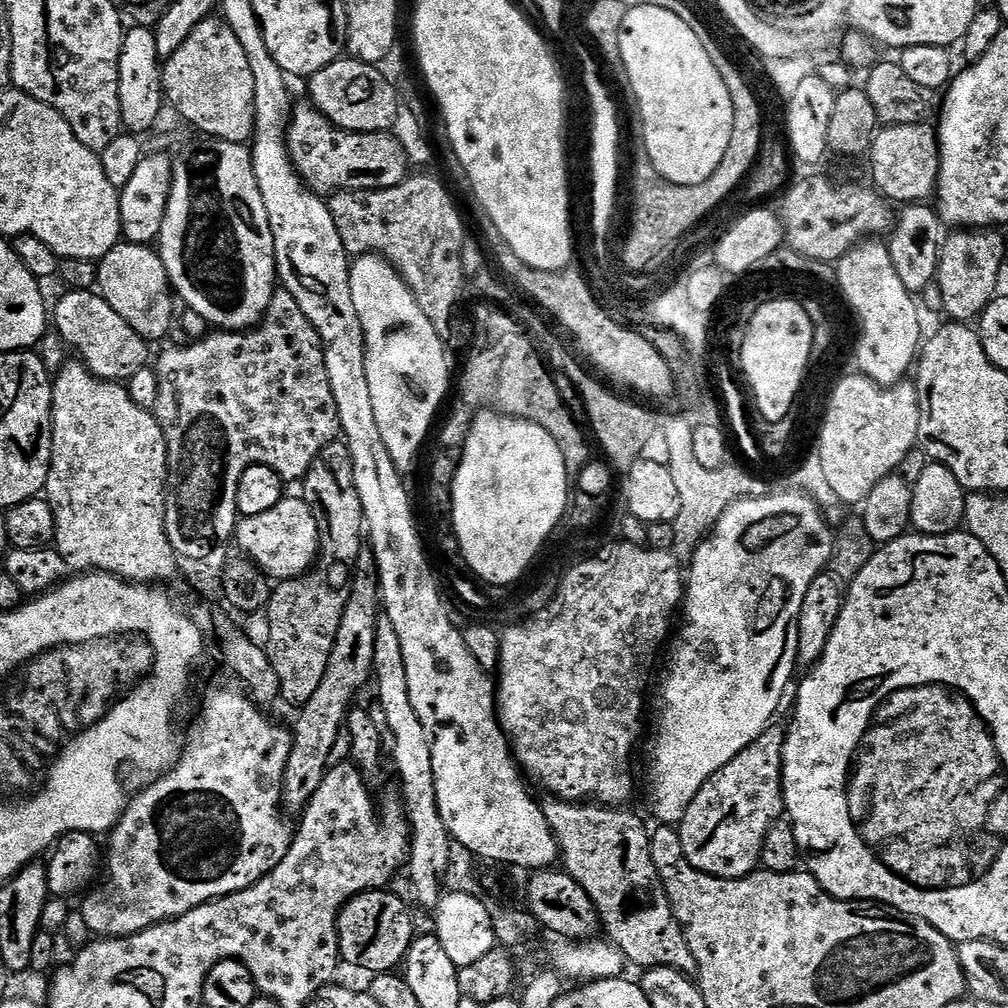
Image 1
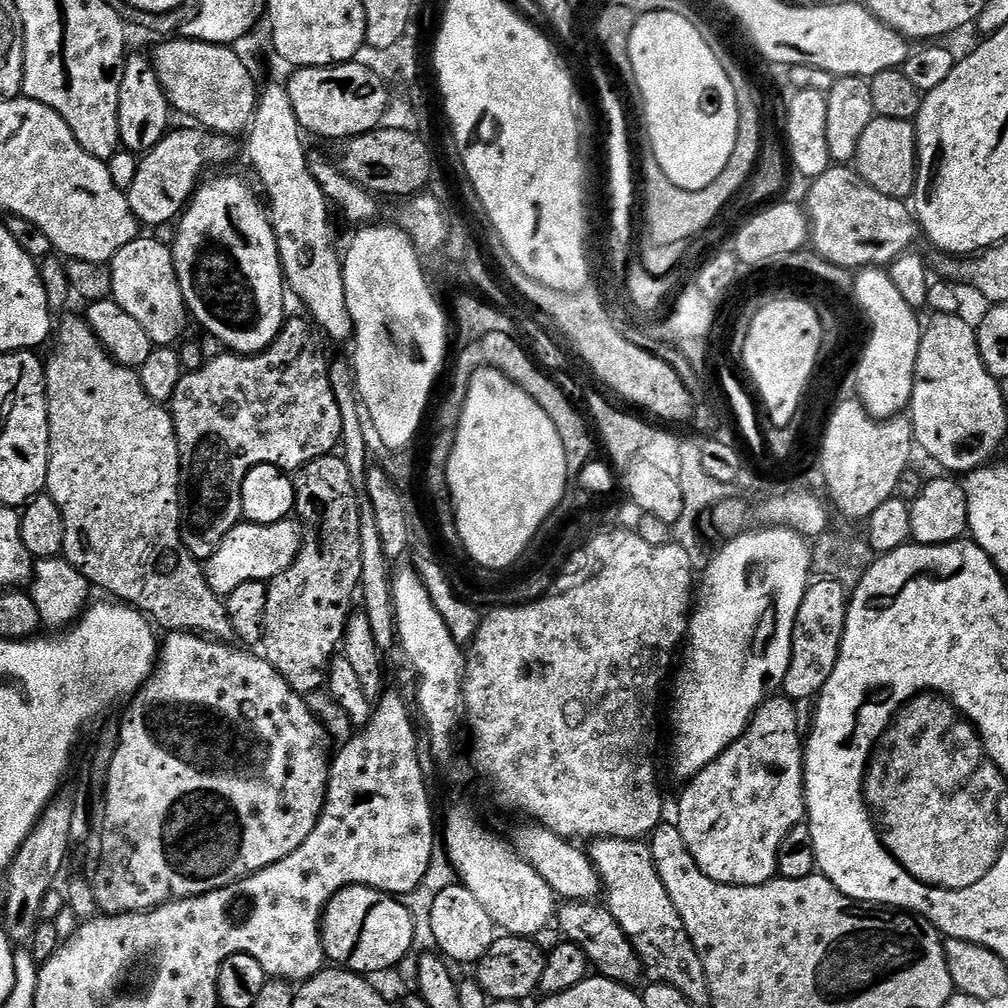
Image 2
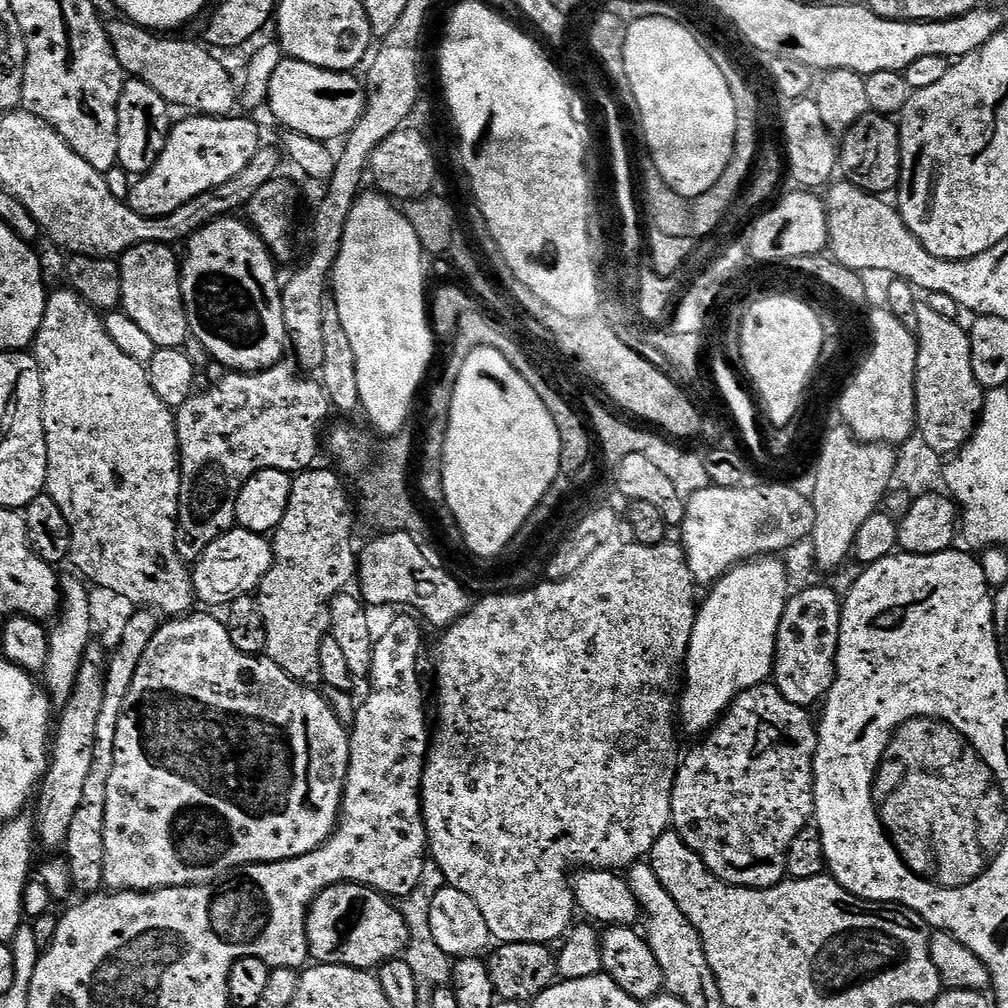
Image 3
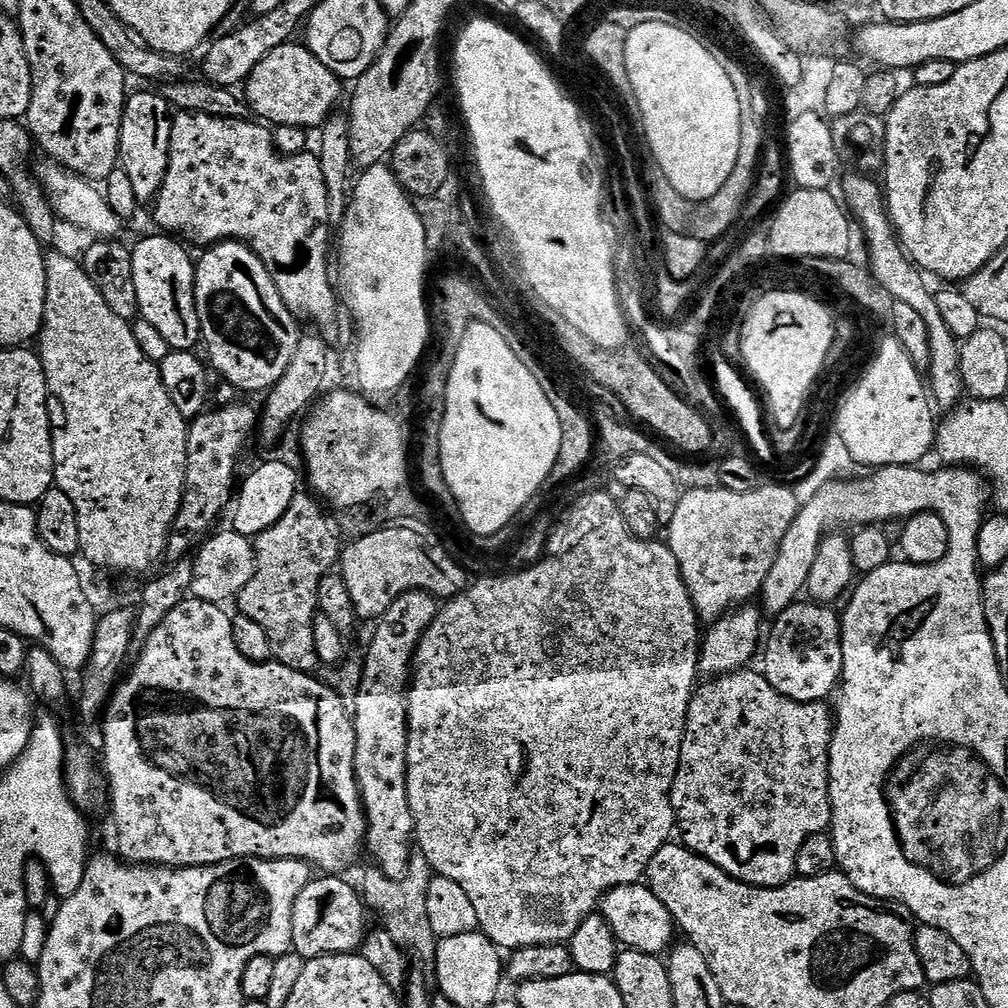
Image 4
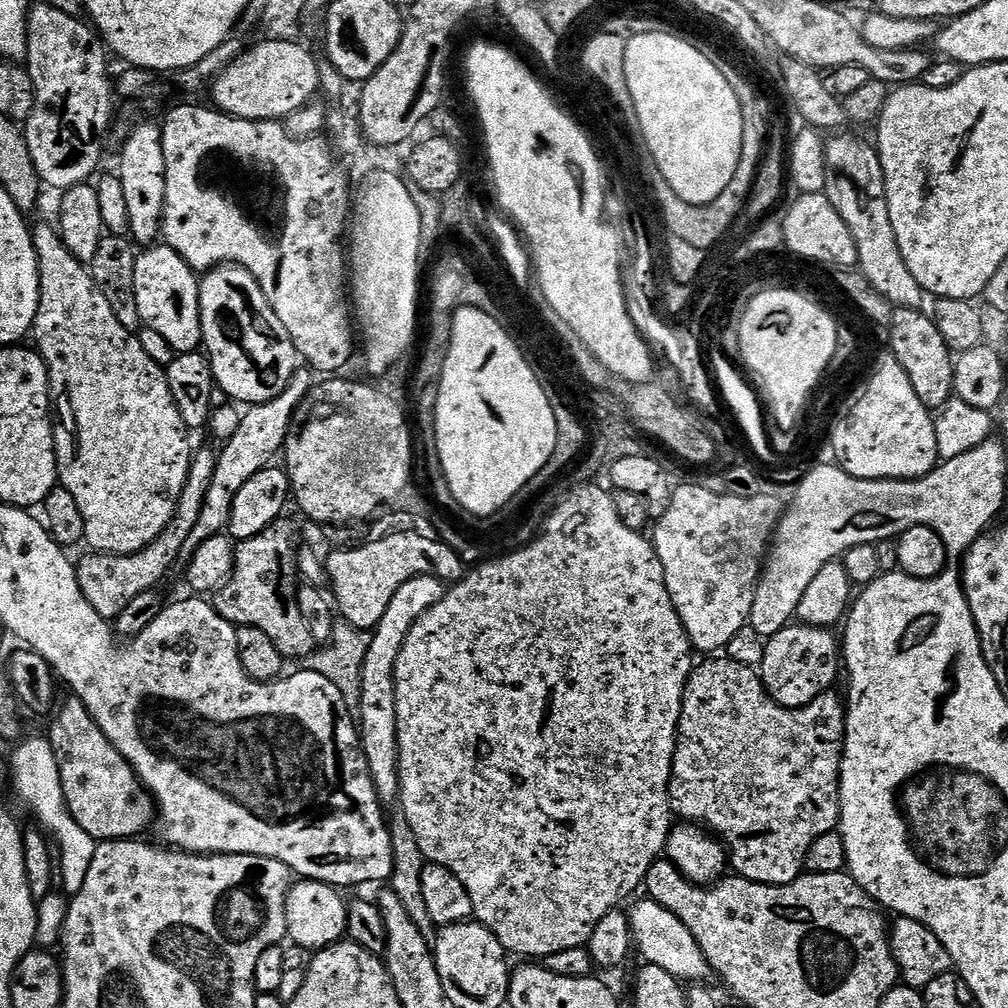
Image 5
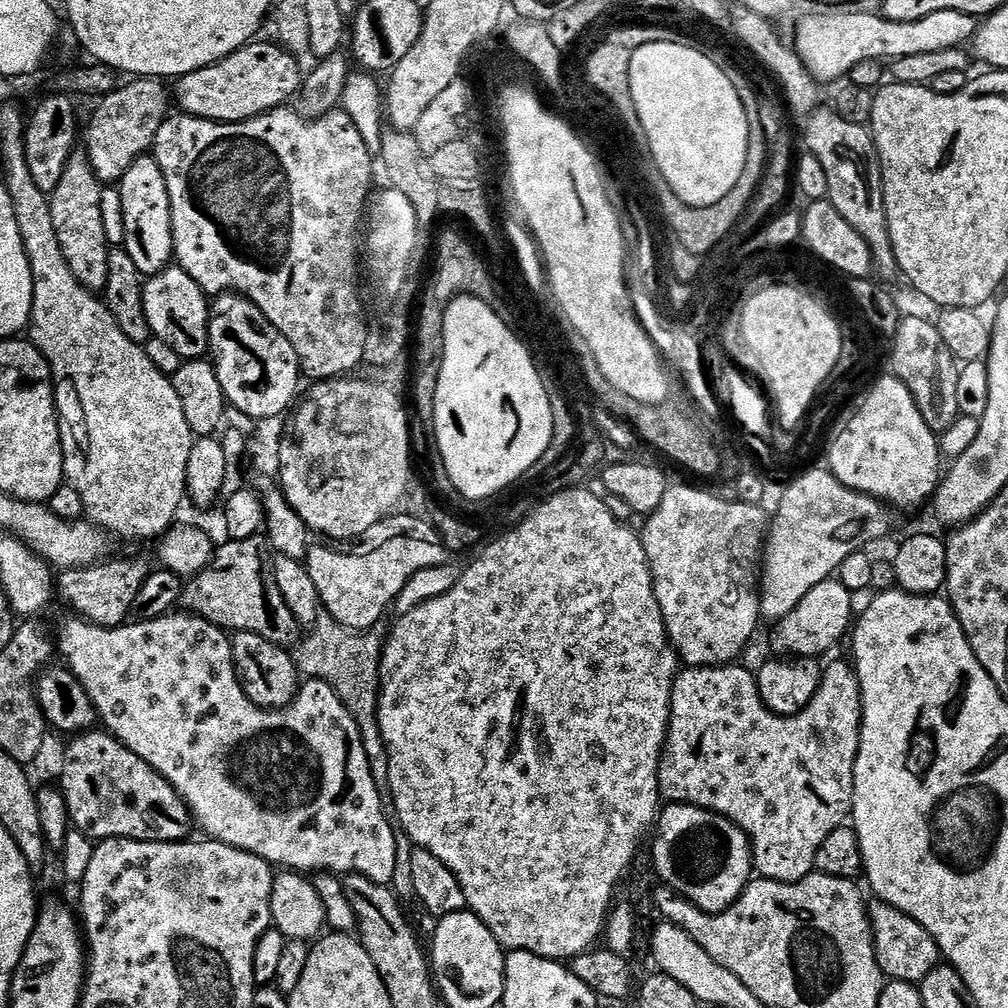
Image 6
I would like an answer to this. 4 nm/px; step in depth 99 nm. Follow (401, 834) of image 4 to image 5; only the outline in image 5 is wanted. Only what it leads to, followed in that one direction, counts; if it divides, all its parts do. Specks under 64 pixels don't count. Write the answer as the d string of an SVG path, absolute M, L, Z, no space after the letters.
M415 576L410 582L402 582L398 586L398 594L390 600L390 604L383 614L381 621L372 632L370 650L366 654L365 666L362 674L362 696L358 711L358 731L360 742L366 754L368 769L372 775L372 781L376 786L376 793L380 795L385 805L397 803L400 794L400 751L398 750L398 710L396 709L396 659L406 642L406 634L410 634L410 626L426 610L430 610L438 602L442 602L446 591L445 581L437 576Z

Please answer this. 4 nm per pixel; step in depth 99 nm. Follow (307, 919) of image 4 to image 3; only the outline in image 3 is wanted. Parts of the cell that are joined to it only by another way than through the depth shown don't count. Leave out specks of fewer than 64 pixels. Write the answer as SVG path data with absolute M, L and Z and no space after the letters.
M335 884L322 890L322 894L316 896L316 901L308 909L306 934L308 954L315 963L341 964L365 970L379 969L387 960L397 959L408 947L407 924L401 909L384 893L377 892L375 888L368 888L364 884Z

